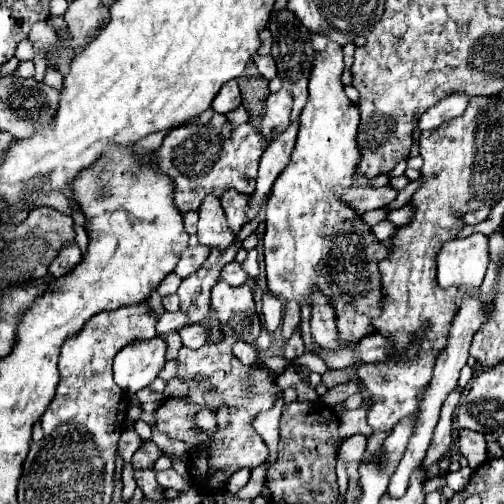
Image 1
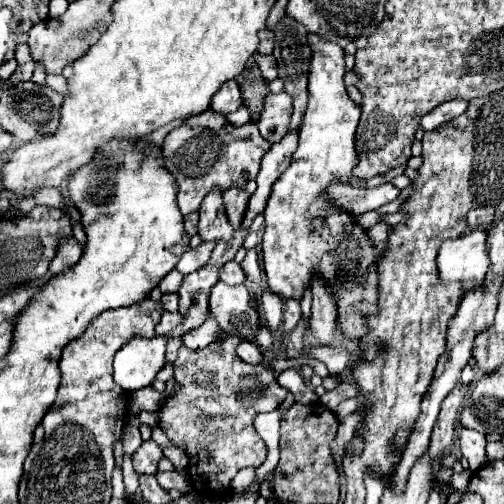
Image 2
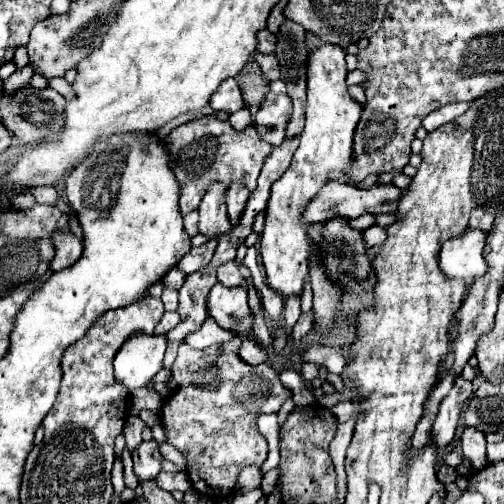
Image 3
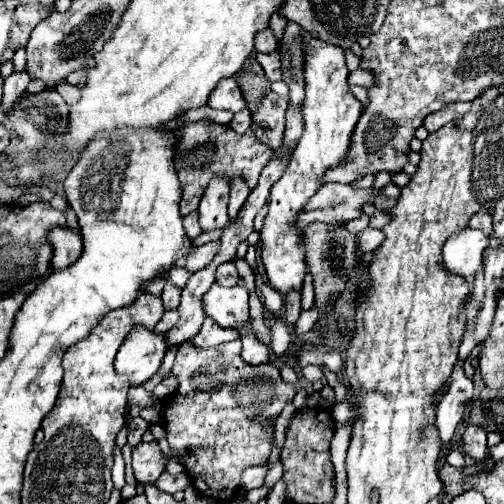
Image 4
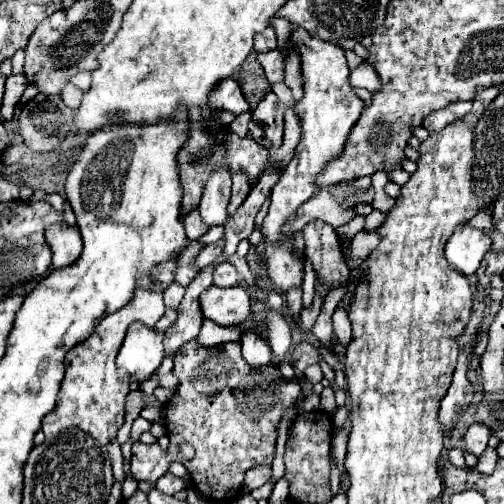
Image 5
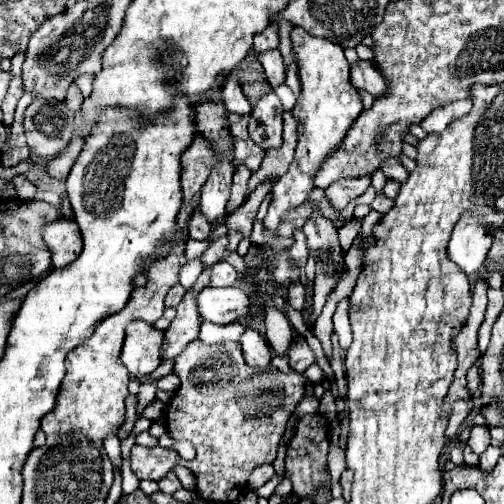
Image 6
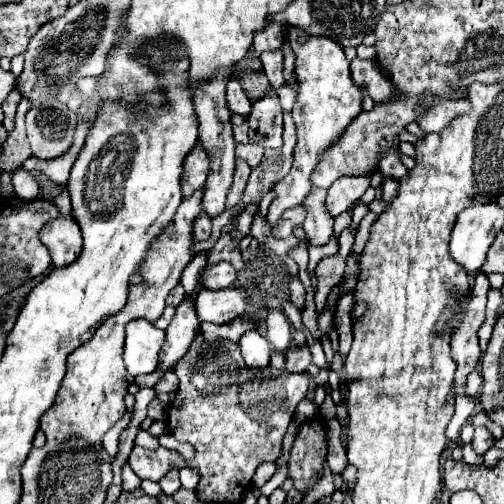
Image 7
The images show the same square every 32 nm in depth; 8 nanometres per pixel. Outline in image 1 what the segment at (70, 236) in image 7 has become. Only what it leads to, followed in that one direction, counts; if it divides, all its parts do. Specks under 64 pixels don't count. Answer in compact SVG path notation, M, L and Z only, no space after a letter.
M76 242L66 244L66 246L58 252L56 260L52 260L52 264L50 264L50 274L52 274L54 278L64 276L64 274L70 272L72 268L76 268L76 264L80 262L80 258L82 258L82 252L80 252L78 244L76 244Z

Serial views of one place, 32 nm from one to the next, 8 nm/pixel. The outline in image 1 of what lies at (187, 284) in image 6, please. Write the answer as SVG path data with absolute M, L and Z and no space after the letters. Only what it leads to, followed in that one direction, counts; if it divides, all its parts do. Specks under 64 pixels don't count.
M170 272L162 282L160 282L160 286L158 286L158 292L160 292L160 296L166 296L166 294L174 294L176 290L178 290L178 286L180 286L180 282L182 282L182 278L176 274L176 272Z

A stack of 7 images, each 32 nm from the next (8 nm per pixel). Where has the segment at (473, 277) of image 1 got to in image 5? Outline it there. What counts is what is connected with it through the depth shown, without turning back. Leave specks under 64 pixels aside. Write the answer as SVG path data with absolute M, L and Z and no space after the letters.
M464 220L464 224L456 226L454 234L446 244L446 260L456 266L464 276L472 278L480 270L480 262L490 250L490 244L490 236L474 228L470 220Z

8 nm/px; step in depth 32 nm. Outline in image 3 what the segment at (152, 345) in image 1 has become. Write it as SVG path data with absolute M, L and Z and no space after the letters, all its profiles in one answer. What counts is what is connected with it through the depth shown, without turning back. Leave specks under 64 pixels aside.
M134 332L114 358L116 378L130 390L146 386L162 368L166 342L166 336Z

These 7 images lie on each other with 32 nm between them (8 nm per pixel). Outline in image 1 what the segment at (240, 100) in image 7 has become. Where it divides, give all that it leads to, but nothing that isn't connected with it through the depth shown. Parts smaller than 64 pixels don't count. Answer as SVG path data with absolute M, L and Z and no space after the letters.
M230 80L216 94L216 98L212 102L212 108L220 114L228 114L228 112L236 110L238 106L240 106L240 90L238 90L236 80Z

